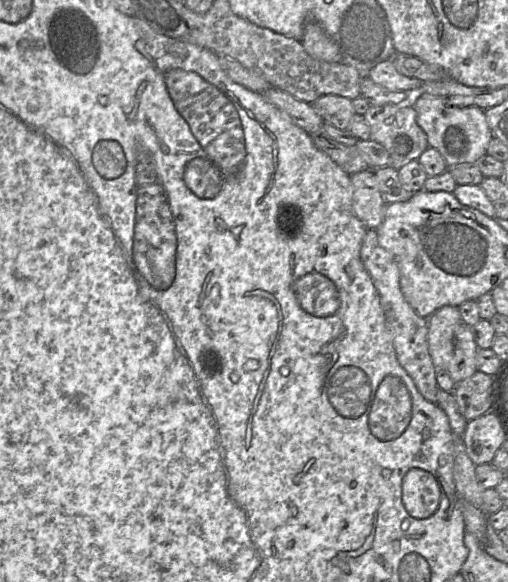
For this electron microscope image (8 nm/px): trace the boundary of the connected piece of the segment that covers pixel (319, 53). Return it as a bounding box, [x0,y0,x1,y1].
[300,21,342,63]

